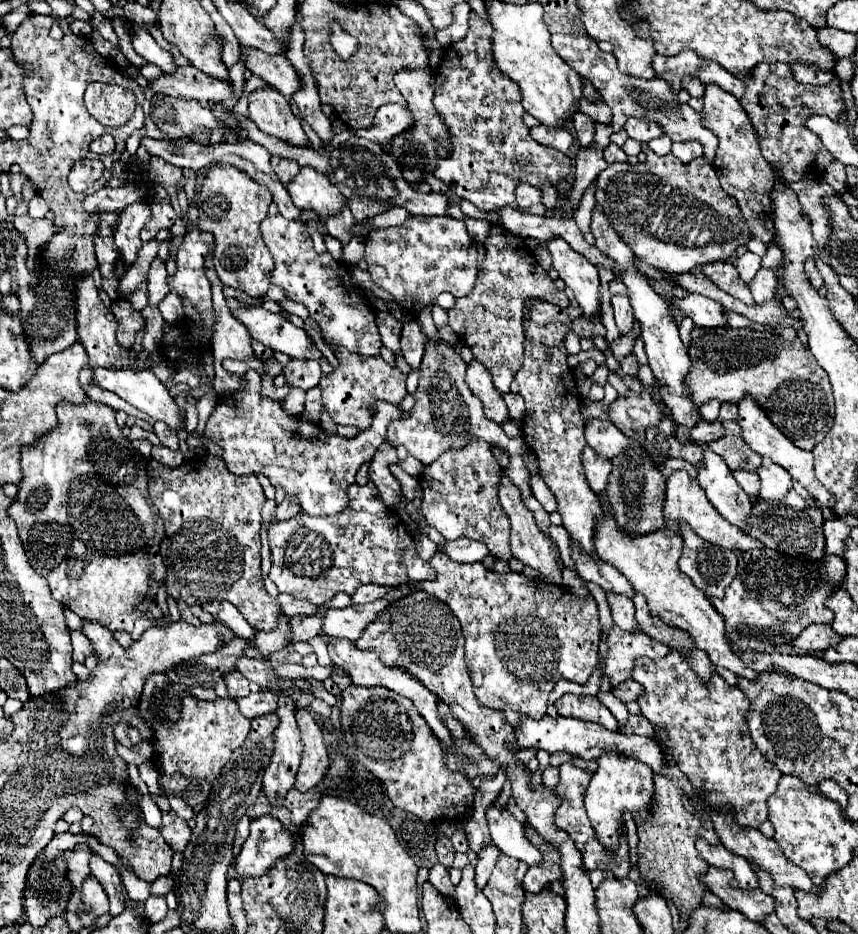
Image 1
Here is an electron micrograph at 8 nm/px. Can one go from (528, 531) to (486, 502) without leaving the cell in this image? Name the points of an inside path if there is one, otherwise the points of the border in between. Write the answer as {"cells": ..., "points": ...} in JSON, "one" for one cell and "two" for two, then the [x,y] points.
{"cells":"two","points":[[504,470],[498,472],[497,497],[500,499],[501,509],[508,515],[511,525],[509,539],[510,557]]}

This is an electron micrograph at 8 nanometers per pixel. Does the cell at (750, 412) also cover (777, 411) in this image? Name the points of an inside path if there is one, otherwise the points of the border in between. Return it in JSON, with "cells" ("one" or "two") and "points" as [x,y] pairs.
{"cells":"two","points":[[737,403],[746,394],[749,394],[764,409],[768,418],[770,418],[782,434],[785,434],[798,448],[812,451]]}

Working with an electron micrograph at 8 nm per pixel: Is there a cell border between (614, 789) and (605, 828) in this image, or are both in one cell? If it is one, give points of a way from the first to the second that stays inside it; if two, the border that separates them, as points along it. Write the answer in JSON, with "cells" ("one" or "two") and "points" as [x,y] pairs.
{"cells":"one","points":[[608,807]]}

